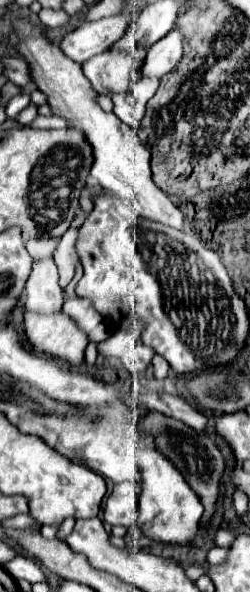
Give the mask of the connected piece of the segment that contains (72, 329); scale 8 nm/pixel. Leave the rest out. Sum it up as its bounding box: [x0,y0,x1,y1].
[25,311,89,365]

